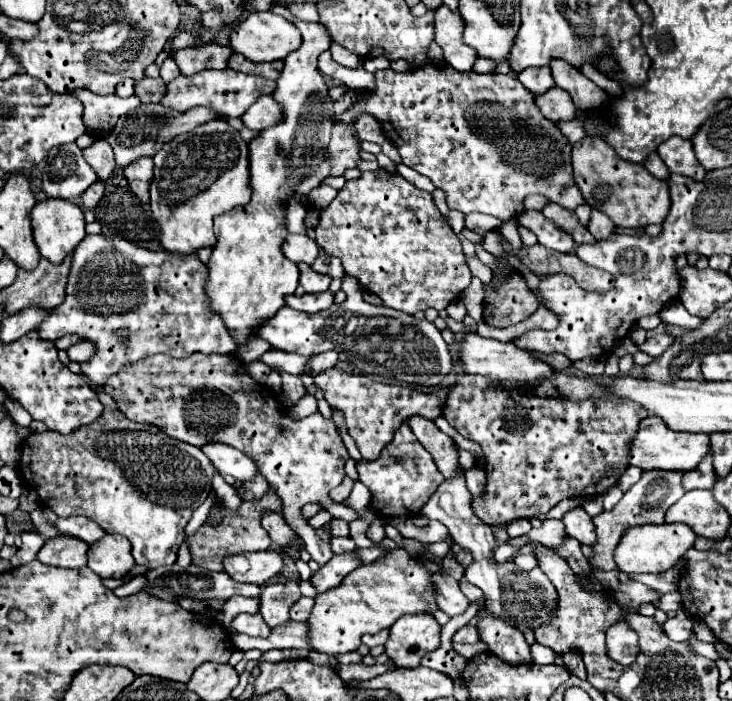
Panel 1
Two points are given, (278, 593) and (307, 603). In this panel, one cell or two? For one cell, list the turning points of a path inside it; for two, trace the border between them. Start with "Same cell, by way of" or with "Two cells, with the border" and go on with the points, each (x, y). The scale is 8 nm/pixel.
Two cells, with the border (290, 619), (290, 609), (293, 607), (293, 604), (302, 596)

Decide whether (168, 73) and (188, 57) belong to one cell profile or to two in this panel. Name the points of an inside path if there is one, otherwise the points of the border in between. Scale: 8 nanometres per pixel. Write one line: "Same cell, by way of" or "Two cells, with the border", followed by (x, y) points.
Two cells, with the border (171, 54), (172, 57), (175, 59), (177, 66), (179, 66), (179, 70), (182, 73)

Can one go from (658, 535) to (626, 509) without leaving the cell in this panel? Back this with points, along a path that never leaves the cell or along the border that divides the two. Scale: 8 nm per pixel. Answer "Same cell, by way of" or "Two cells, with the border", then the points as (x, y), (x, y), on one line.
Two cells, with the border (617, 569), (613, 556), (621, 536), (629, 528), (643, 524), (661, 525), (664, 523)

